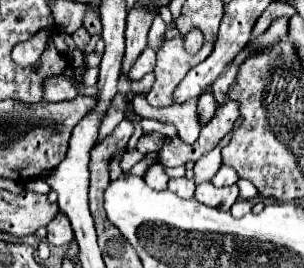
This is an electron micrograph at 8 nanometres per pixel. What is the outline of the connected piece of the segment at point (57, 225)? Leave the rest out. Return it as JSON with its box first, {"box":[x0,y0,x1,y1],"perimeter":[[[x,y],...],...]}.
{"box":[46,212,74,246],"perimeter":[[[58,212],[54,216],[54,220],[46,226],[46,230],[48,230],[46,240],[52,246],[68,246],[74,240],[74,232],[70,228],[70,220],[62,212]]]}

